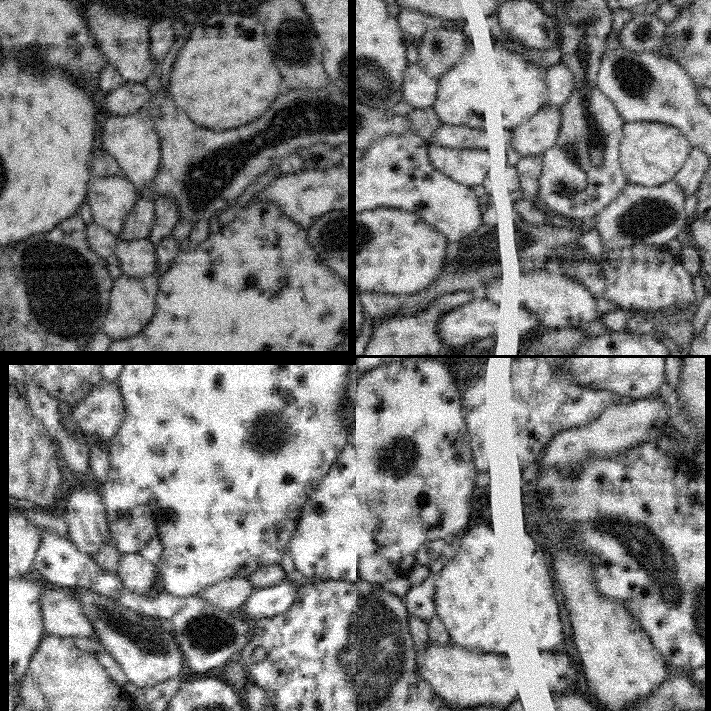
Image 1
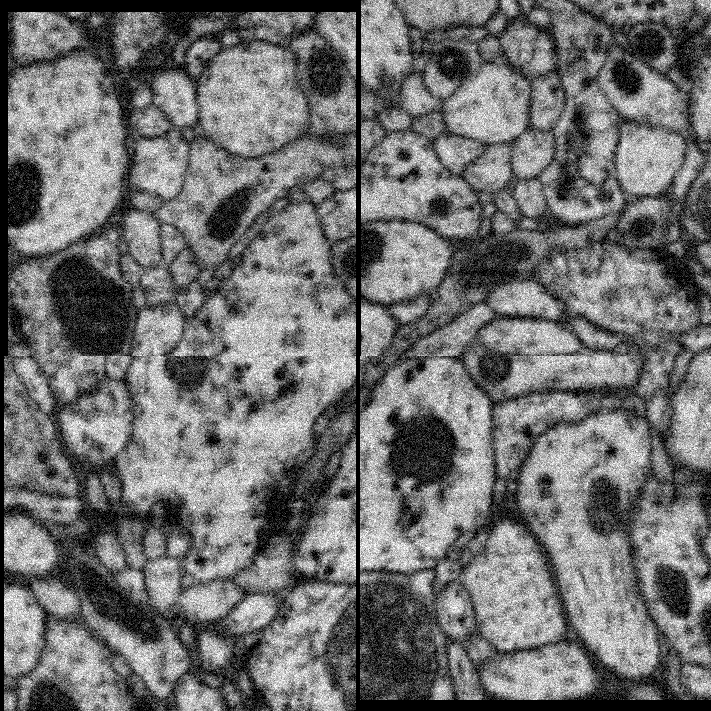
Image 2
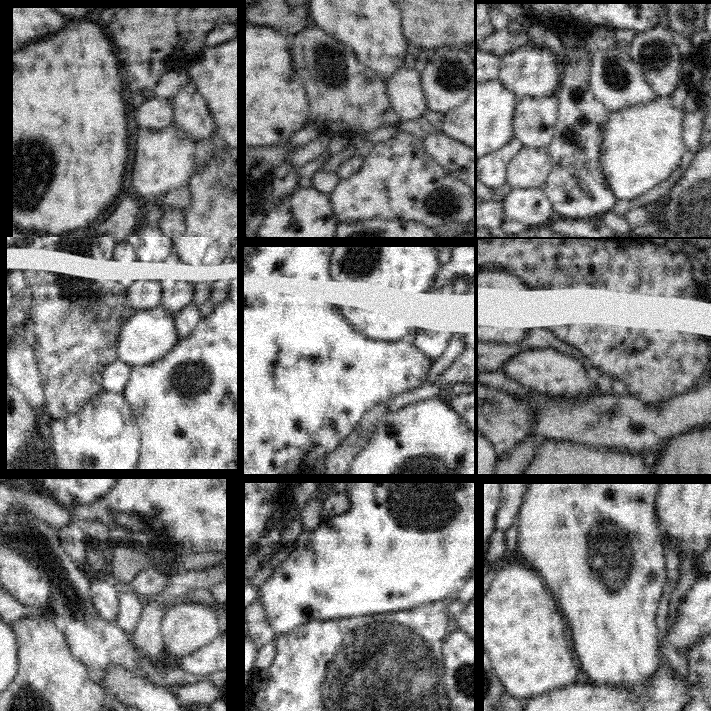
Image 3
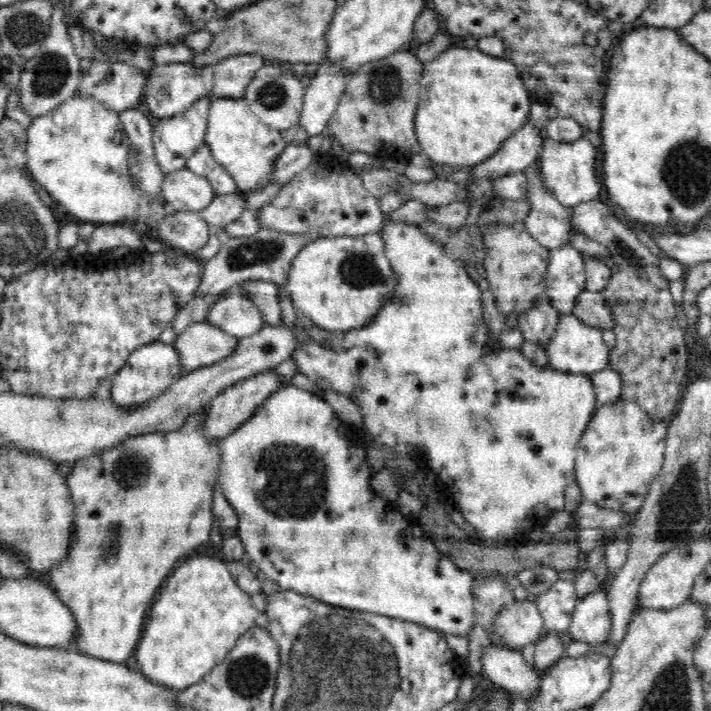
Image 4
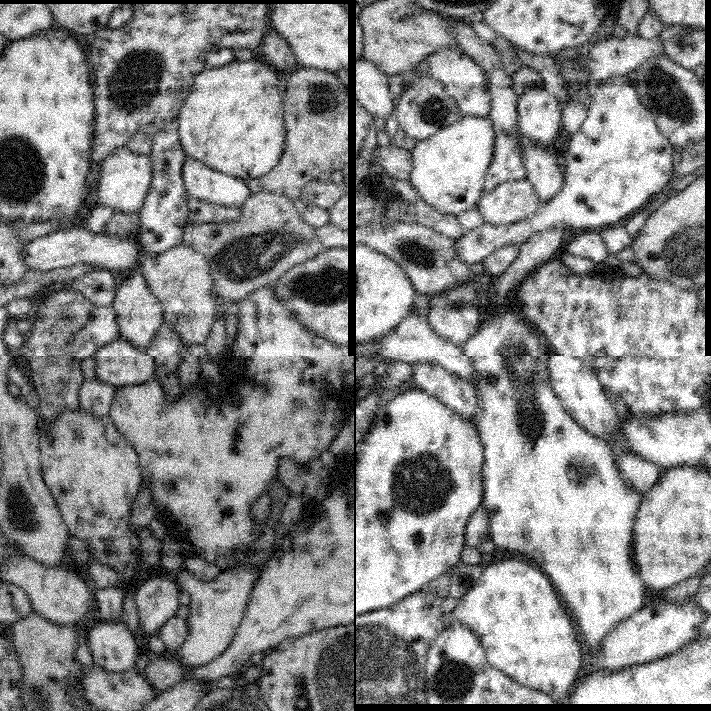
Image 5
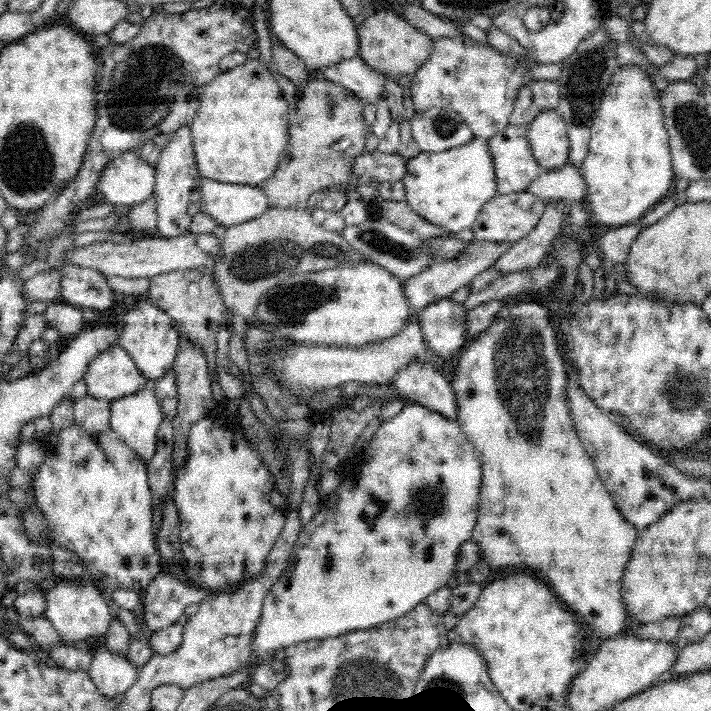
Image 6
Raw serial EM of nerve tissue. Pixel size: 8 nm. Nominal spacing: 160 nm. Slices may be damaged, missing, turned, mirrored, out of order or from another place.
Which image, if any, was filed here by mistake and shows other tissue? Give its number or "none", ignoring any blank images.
none

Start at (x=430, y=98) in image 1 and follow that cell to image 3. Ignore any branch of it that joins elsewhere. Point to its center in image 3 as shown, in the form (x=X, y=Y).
(x=406, y=94)

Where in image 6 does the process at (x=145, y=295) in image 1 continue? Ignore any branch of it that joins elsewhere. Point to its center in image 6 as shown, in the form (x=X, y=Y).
(x=113, y=375)

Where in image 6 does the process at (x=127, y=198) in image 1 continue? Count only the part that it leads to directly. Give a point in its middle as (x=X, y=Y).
(x=150, y=337)

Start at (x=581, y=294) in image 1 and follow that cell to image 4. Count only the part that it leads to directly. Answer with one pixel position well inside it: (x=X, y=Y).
(x=233, y=314)

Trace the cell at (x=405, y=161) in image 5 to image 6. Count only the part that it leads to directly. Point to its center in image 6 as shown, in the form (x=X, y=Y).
(x=387, y=168)

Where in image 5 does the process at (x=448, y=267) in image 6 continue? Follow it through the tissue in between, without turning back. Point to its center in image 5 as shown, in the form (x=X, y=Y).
(x=618, y=159)

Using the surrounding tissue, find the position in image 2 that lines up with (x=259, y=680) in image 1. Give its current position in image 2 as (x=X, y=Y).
(x=263, y=670)

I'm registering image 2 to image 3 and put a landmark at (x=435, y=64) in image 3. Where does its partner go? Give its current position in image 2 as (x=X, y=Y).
(x=431, y=67)

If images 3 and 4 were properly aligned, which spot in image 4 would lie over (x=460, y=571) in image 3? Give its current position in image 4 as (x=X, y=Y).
(x=257, y=551)

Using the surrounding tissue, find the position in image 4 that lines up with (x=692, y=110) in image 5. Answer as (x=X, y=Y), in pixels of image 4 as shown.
(x=12, y=110)

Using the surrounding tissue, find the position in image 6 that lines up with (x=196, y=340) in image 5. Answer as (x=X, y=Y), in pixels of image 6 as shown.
(x=204, y=337)

